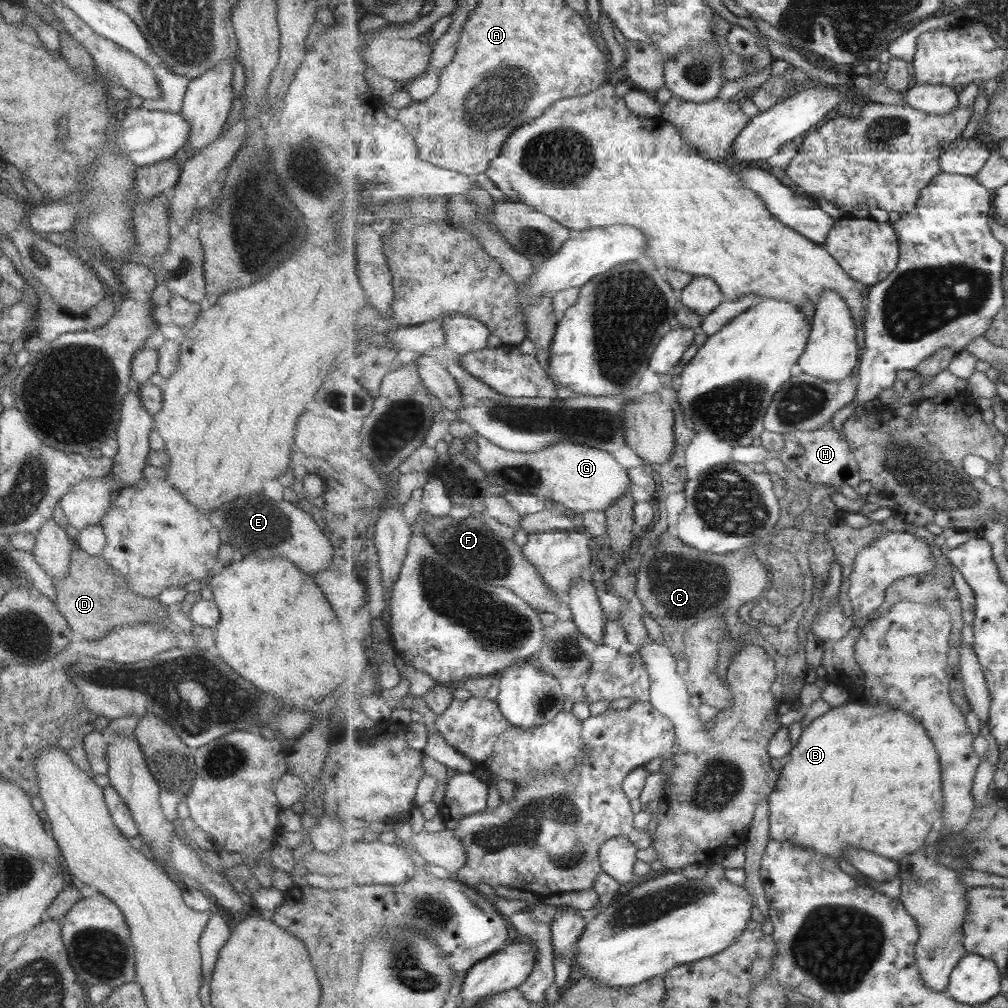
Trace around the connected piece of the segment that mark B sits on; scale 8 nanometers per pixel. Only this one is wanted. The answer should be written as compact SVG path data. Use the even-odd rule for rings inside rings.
M847 703L838 707L832 707L825 714L815 718L802 731L797 744L792 748L788 760L784 762L783 768L779 773L780 777L775 790L768 798L771 839L791 842L804 848L813 848L815 851L819 851L819 853L823 853L828 857L837 858L836 860L847 860L845 858L846 848L857 848L858 850L869 850L869 852L874 852L899 862L909 855L924 850L923 846L929 844L929 842L925 842L925 838L935 831L931 830L935 826L935 820L942 820L941 816L945 814L944 780L940 752L937 751L932 736L925 729L925 725L919 719L915 719L911 713L890 705Z

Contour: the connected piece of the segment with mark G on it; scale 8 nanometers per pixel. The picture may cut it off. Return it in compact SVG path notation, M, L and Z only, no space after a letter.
M473 435L478 453L470 456L484 471L484 485L495 484L507 491L550 499L575 512L575 515L591 511L607 511L621 497L630 494L632 483L625 470L610 452L591 448L571 441L553 443L535 452L508 451L487 438Z

